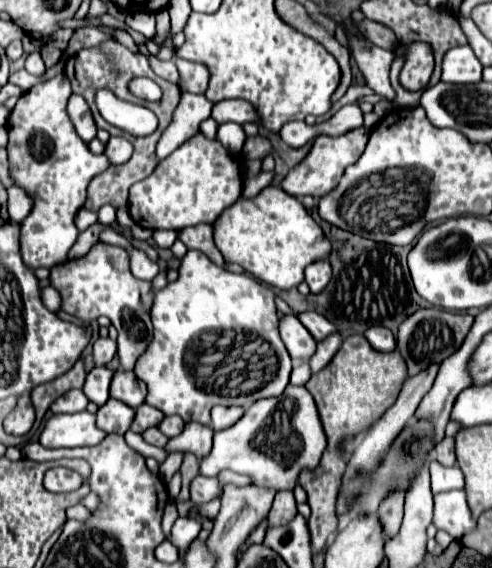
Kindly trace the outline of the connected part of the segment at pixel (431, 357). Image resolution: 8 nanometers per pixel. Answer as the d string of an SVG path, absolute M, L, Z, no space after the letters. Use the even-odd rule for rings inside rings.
M425 308L411 314L407 322L399 326L399 334L397 334L399 354L407 364L409 376L415 376L427 370L431 364L441 364L445 358L455 354L461 348L465 336L469 334L471 326L473 326L473 316L469 314L453 314L439 308Z

